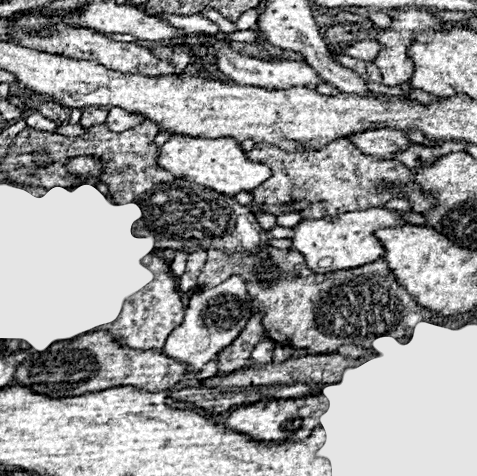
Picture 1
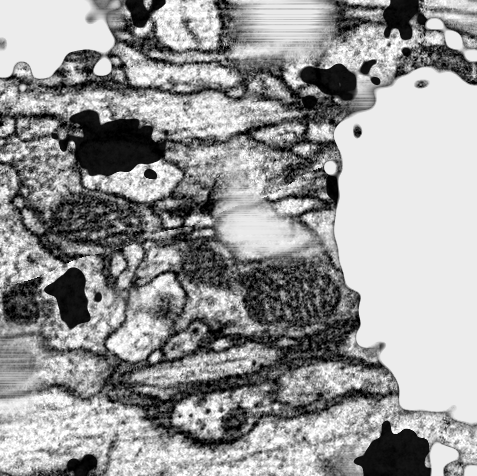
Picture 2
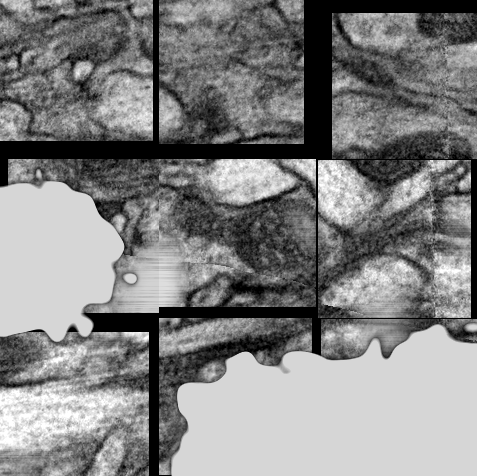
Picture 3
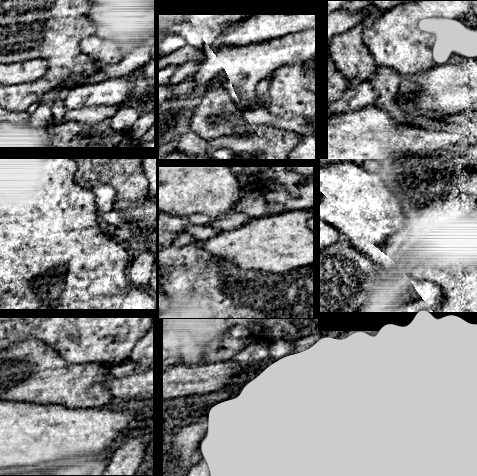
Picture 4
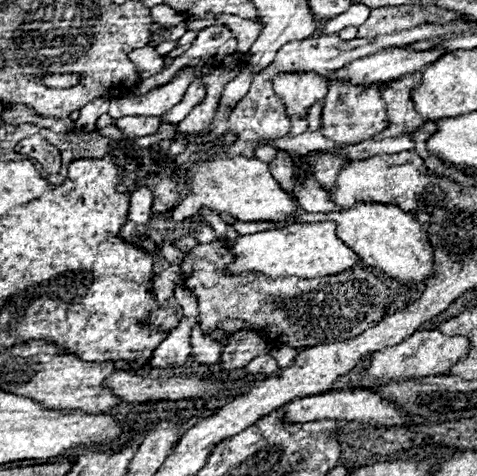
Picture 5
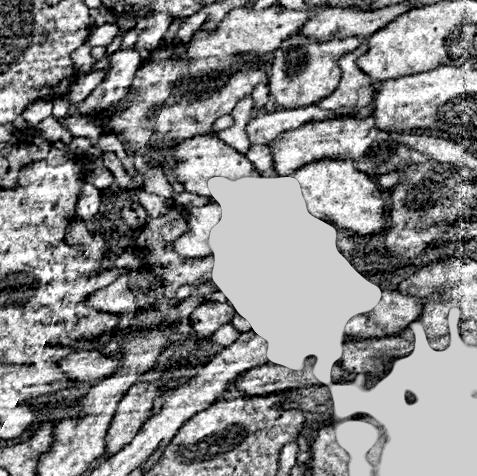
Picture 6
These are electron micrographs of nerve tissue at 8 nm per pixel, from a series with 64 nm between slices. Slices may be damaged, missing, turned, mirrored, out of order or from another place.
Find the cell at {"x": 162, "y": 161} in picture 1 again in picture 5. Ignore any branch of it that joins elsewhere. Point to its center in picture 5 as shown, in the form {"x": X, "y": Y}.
{"x": 243, "y": 187}

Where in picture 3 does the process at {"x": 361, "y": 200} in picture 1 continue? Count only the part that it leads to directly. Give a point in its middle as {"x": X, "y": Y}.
{"x": 230, "y": 93}

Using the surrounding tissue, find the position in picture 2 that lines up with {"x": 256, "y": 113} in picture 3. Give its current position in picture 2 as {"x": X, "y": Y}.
{"x": 258, "y": 186}

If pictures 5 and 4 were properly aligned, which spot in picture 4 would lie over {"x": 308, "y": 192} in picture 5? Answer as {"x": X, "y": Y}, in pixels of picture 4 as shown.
{"x": 271, "y": 185}

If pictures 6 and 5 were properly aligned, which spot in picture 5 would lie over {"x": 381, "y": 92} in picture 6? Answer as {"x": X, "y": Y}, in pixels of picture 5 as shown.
{"x": 430, "y": 130}

